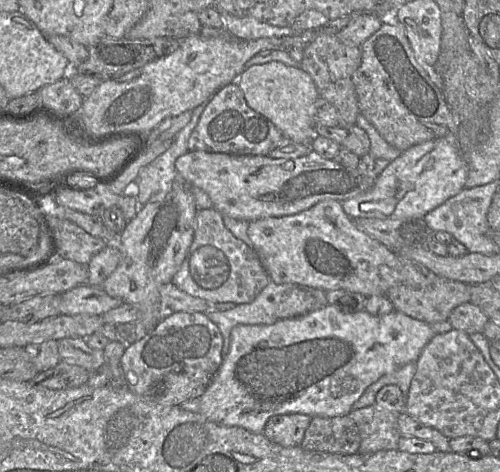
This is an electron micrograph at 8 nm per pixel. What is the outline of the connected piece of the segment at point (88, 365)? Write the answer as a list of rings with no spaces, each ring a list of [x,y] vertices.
[[[82,337],[61,338],[57,341],[59,354],[63,361],[79,365],[89,372],[105,363],[103,349],[91,348]]]

